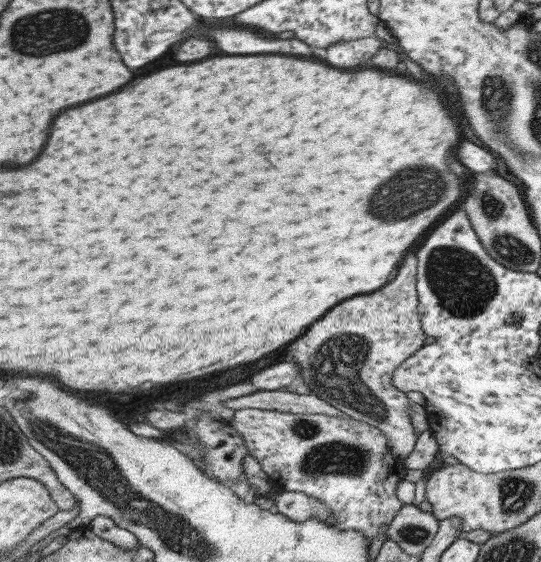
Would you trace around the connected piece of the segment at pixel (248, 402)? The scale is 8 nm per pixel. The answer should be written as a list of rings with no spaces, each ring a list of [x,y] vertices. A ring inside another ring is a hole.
[[[278,389],[256,390],[253,394],[223,402],[221,408],[229,408],[233,411],[243,408],[255,408],[256,410],[275,410],[286,414],[343,415],[324,400],[317,398],[313,393],[296,394],[293,391]]]

